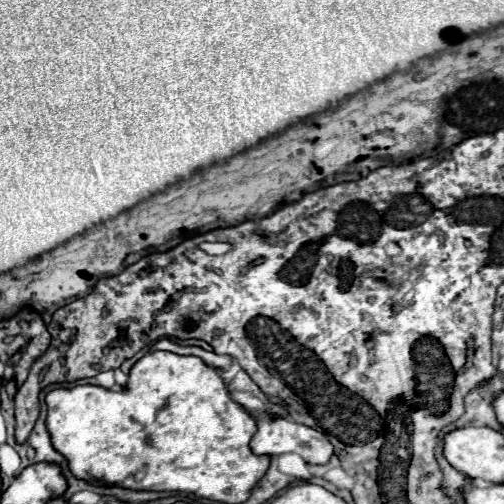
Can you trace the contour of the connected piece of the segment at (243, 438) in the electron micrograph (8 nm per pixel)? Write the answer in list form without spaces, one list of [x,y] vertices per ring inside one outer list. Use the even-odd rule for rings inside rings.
[[[153,351],[131,367],[127,385],[121,391],[97,385],[61,387],[49,391],[45,403],[45,427],[53,447],[67,459],[71,473],[87,483],[105,483],[135,491],[185,491],[203,499],[243,503],[269,467],[269,457],[255,455],[249,447],[257,423],[227,395],[227,385],[221,381],[217,369],[211,369],[199,357]]]

